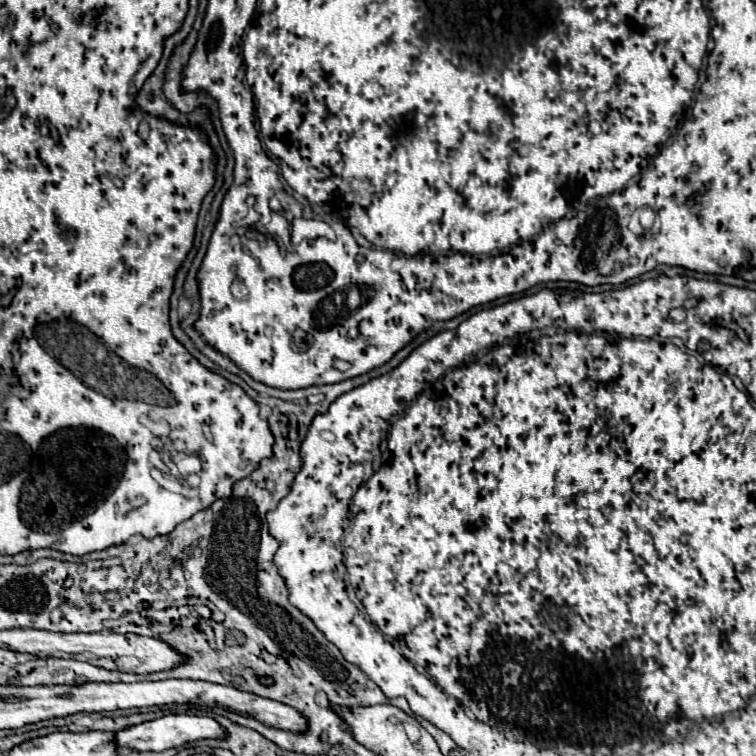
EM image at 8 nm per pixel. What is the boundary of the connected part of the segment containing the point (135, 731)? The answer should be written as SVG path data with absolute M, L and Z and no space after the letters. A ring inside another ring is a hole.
M170 713L150 723L142 723L142 725L134 725L134 727L118 731L118 743L122 743L122 749L126 747L126 743L130 743L130 749L136 749L136 751L164 751L172 747L184 747L186 743L198 741L198 739L226 739L226 737L228 733L214 717L182 715L182 713L180 715Z

